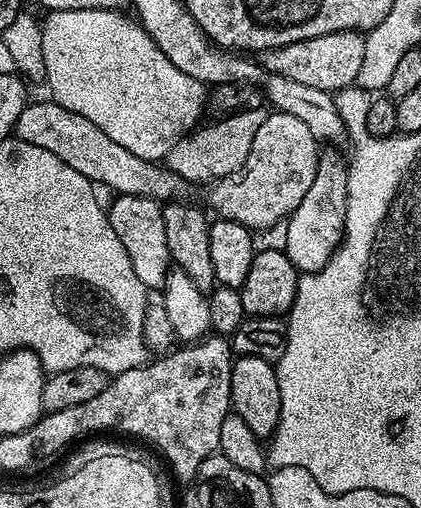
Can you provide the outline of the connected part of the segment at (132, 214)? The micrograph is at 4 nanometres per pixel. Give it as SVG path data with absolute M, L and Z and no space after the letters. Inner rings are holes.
M120 193L114 199L116 201L112 203L111 209L109 205L106 210L107 218L129 255L129 263L133 263L133 271L137 271L137 279L141 279L148 291L162 290L173 268L169 239L165 233L163 205L148 197L129 193Z

